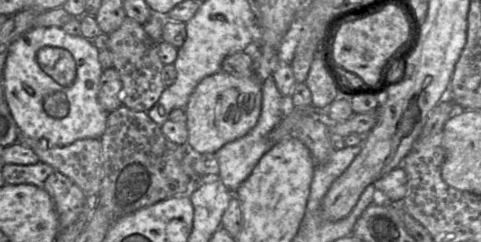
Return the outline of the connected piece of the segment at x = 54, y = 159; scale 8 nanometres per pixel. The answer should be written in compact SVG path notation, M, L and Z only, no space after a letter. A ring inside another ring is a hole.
M19 134L17 142L32 149L39 161L71 179L86 195L98 196L102 180L101 143L85 138L61 147L49 147L45 139Z

